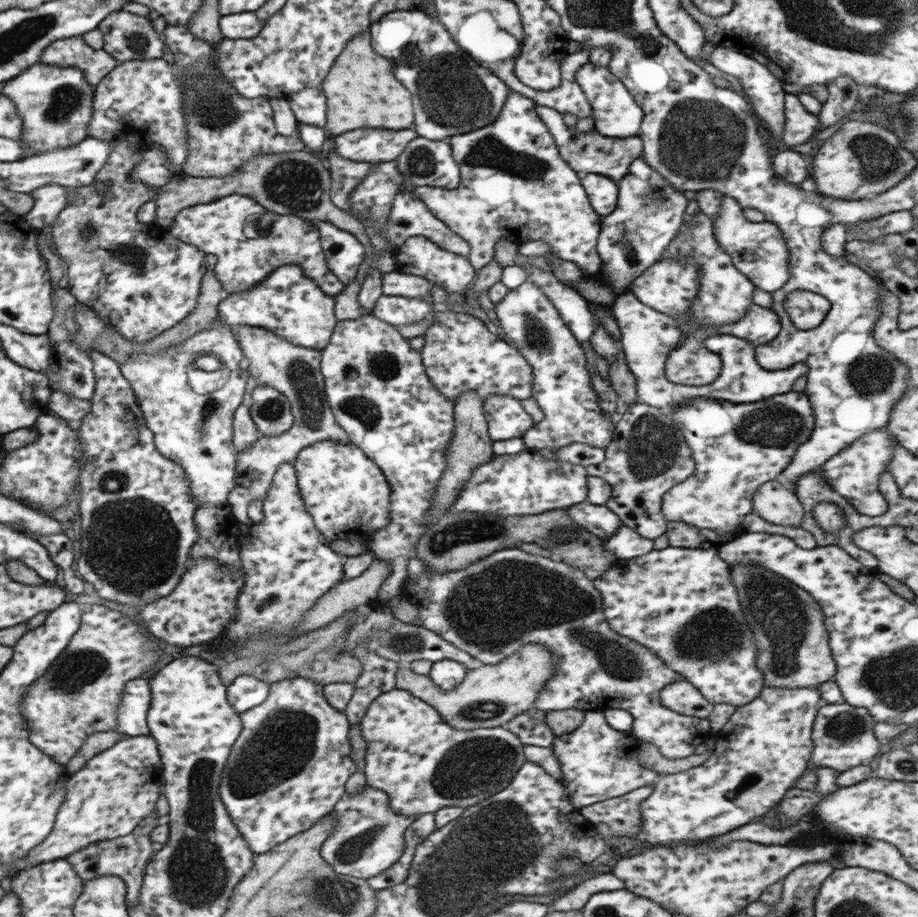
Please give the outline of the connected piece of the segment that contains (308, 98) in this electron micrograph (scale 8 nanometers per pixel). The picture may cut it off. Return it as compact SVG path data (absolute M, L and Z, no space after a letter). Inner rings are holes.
M303 87L287 96L288 107L298 122L323 126L325 122L325 96L315 87Z

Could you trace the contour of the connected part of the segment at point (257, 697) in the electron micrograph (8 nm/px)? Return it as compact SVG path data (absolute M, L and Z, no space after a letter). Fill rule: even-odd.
M242 674L234 678L227 686L225 698L229 706L237 713L257 706L268 693L268 683L257 680L254 676Z

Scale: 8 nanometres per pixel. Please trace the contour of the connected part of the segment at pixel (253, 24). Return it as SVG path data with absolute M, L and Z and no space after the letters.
M241 12L220 16L218 28L222 39L251 39L257 36L264 24L257 21L255 12Z

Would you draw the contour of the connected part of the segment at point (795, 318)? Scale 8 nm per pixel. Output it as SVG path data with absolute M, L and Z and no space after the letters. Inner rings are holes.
M793 291L782 300L783 308L797 330L810 331L818 326L830 302L823 296L809 291Z

